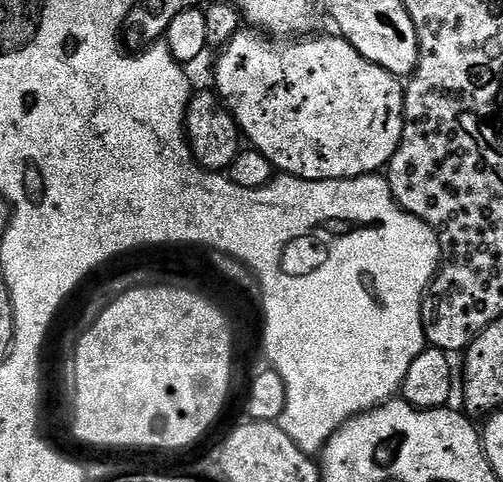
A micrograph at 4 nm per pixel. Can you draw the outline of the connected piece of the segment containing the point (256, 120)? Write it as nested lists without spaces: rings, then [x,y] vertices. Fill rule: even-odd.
[[[242,29],[231,37],[231,41],[220,52],[217,59],[217,68],[213,71],[213,83],[215,94],[221,98],[222,103],[233,115],[233,120],[247,140],[252,150],[263,153],[267,161],[271,161],[278,172],[294,175],[297,179],[310,179],[311,181],[323,181],[324,179],[357,179],[361,175],[371,175],[388,168],[391,157],[403,137],[405,128],[405,92],[403,83],[398,76],[387,73],[387,69],[379,69],[367,57],[363,57],[351,46],[346,39],[333,35],[321,35],[318,39],[313,37],[301,37],[296,41],[274,41],[264,34],[253,29]]]

